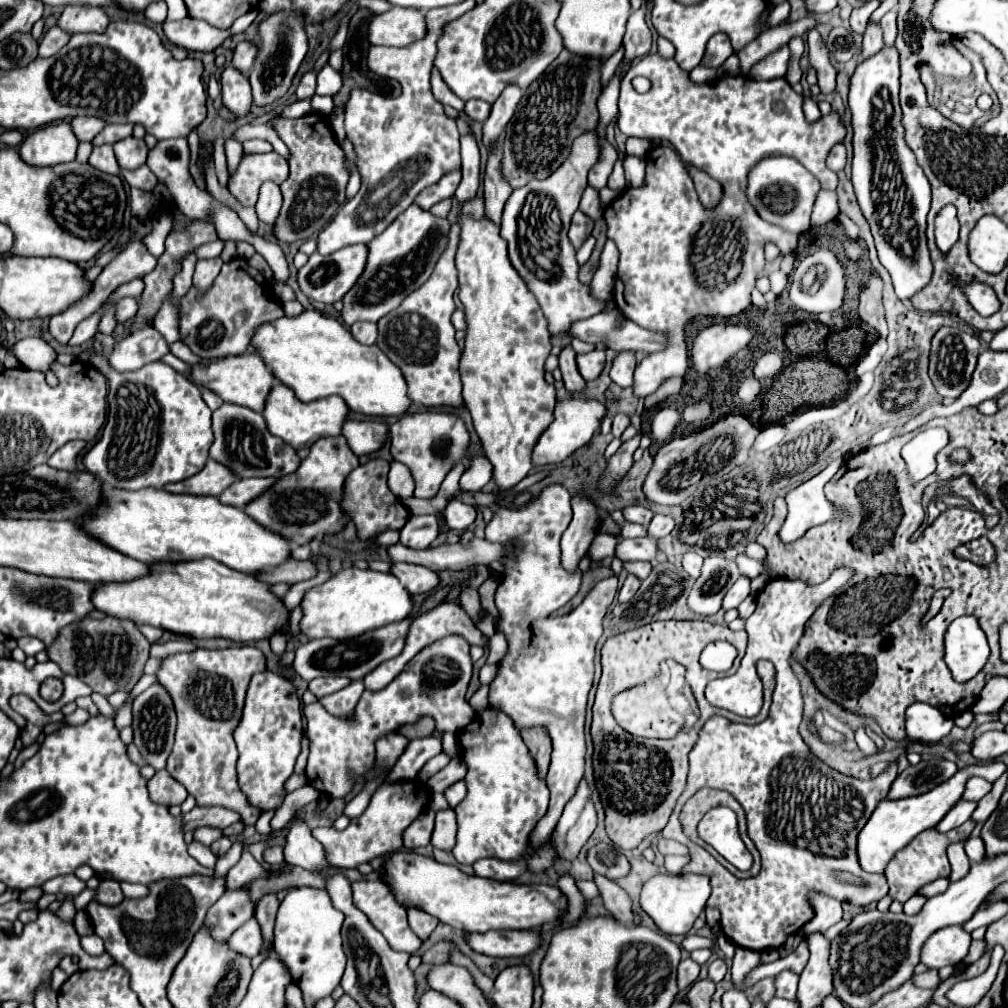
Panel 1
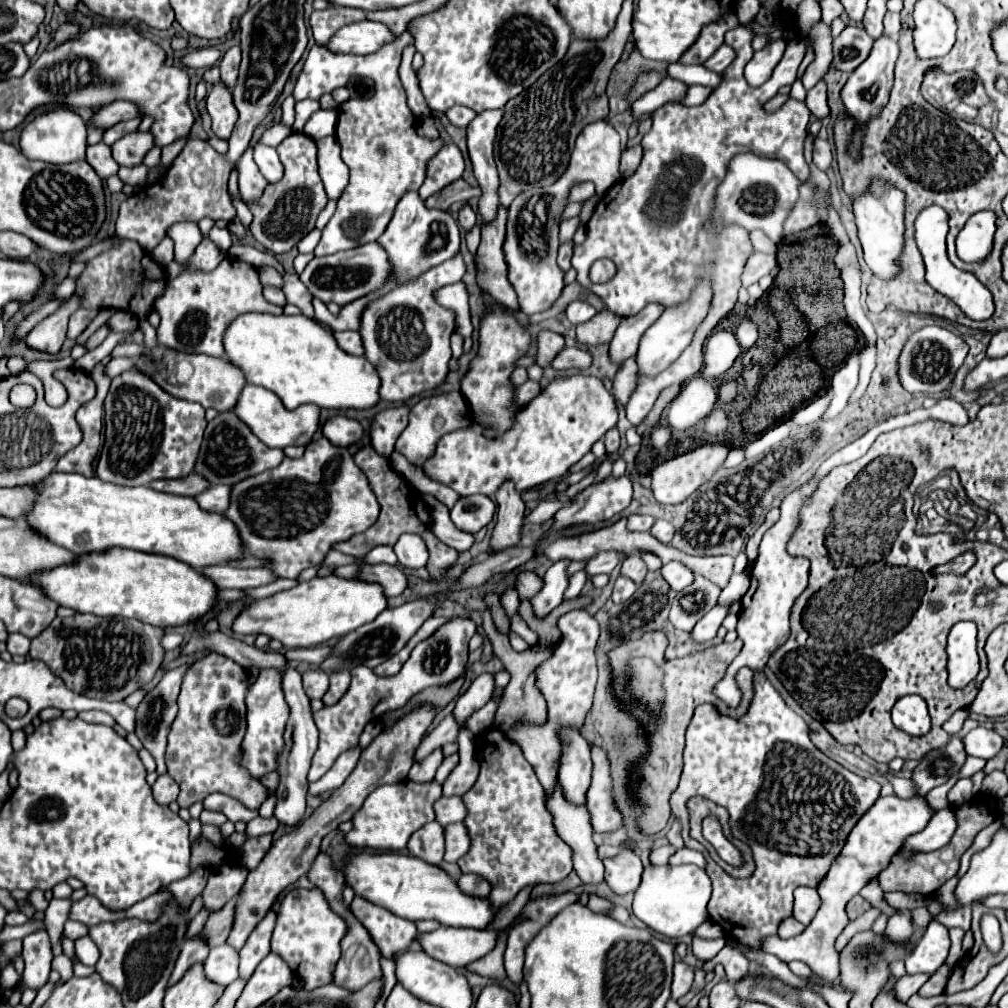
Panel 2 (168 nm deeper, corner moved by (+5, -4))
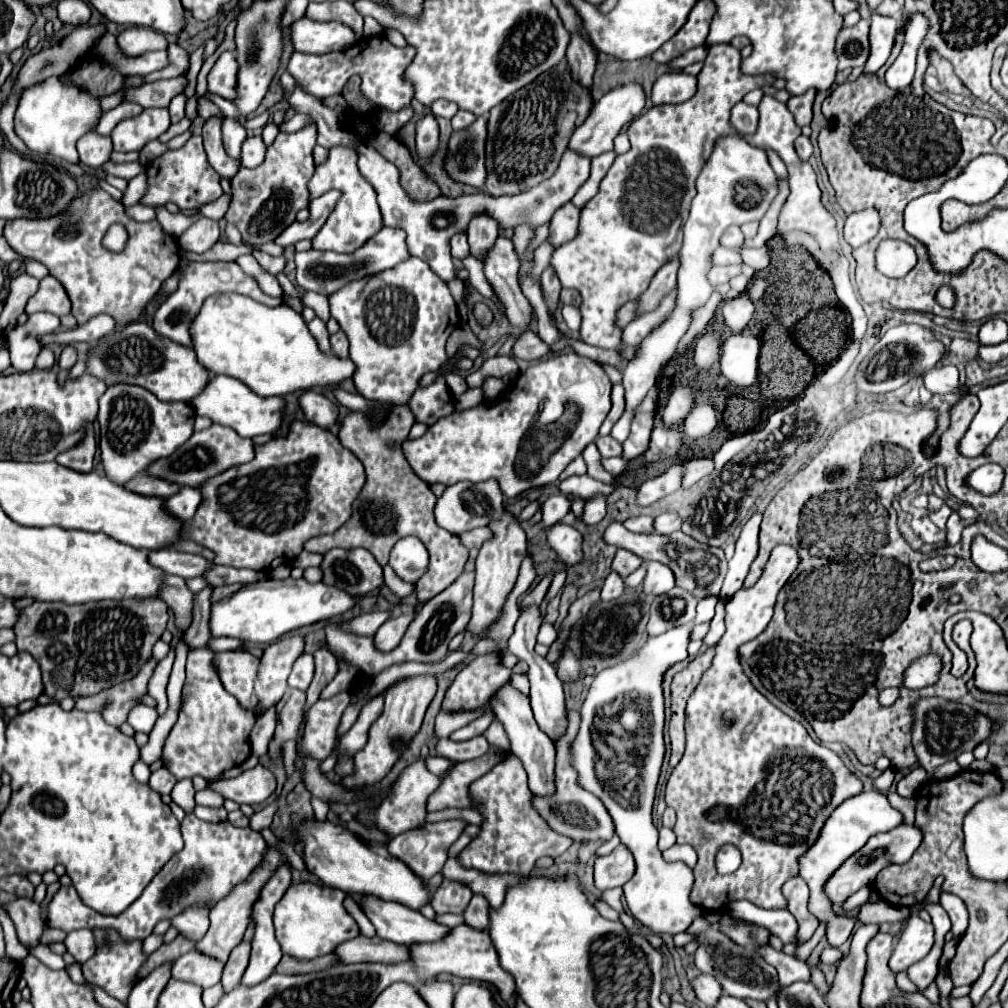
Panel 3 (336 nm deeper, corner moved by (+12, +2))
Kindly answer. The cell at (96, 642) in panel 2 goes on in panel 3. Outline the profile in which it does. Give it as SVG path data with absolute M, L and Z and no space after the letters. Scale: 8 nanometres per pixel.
M160 597L148 599L120 599L120 601L90 601L84 605L68 605L68 603L42 603L34 601L32 605L20 609L18 621L12 627L16 633L18 651L28 651L42 671L44 695L52 701L62 701L66 697L82 697L94 695L108 685L116 685L126 681L128 677L140 671L140 665L148 661L152 655L154 643L160 639L168 623L168 607Z

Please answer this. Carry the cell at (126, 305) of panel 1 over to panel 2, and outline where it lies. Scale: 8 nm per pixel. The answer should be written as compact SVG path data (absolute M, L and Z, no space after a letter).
M105 323L105 325L101 325L101 327L91 335L91 339L85 343L85 347L87 347L87 349L95 349L97 345L101 345L101 343L103 343L103 339L105 339L109 333L111 333L109 325L107 325L107 323Z

